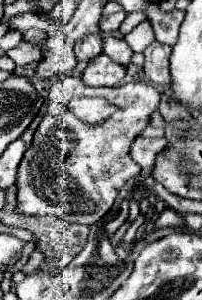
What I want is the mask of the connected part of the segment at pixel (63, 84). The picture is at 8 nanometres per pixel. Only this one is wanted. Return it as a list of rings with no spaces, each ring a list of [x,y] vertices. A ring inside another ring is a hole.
[[[59,76],[53,80],[51,90],[49,90],[49,106],[47,114],[43,116],[39,128],[33,134],[33,142],[27,148],[19,170],[17,170],[17,212],[21,214],[51,214],[59,216],[67,222],[77,222],[77,224],[95,224],[99,222],[113,206],[119,190],[123,188],[125,180],[131,176],[137,176],[141,172],[141,166],[129,156],[129,148],[133,140],[143,132],[145,126],[149,126],[151,114],[159,106],[159,92],[145,82],[129,82],[113,88],[91,88],[81,82],[77,76]],[[73,96],[103,96],[109,102],[117,106],[117,112],[107,118],[101,124],[85,124],[81,122],[71,110],[69,110],[69,100]]]

